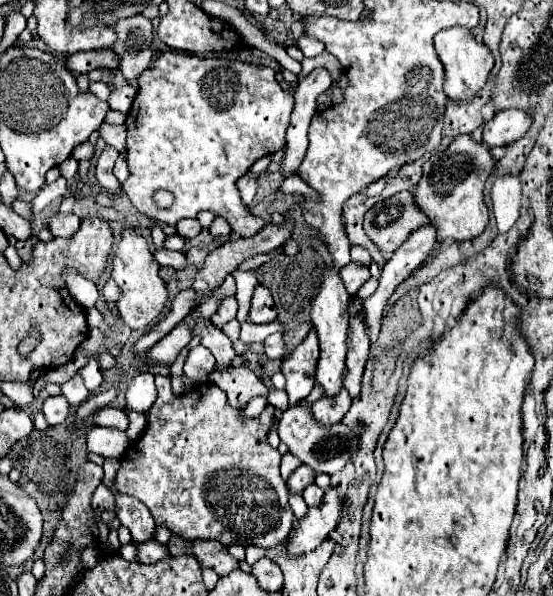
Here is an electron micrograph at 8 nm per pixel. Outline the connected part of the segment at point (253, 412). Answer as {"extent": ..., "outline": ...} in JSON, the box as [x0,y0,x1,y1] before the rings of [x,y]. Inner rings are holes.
{"extent":[244,397,264,417],"outline":[[[252,397],[244,409],[244,415],[246,417],[258,417],[262,411],[264,411],[264,397]]]}

